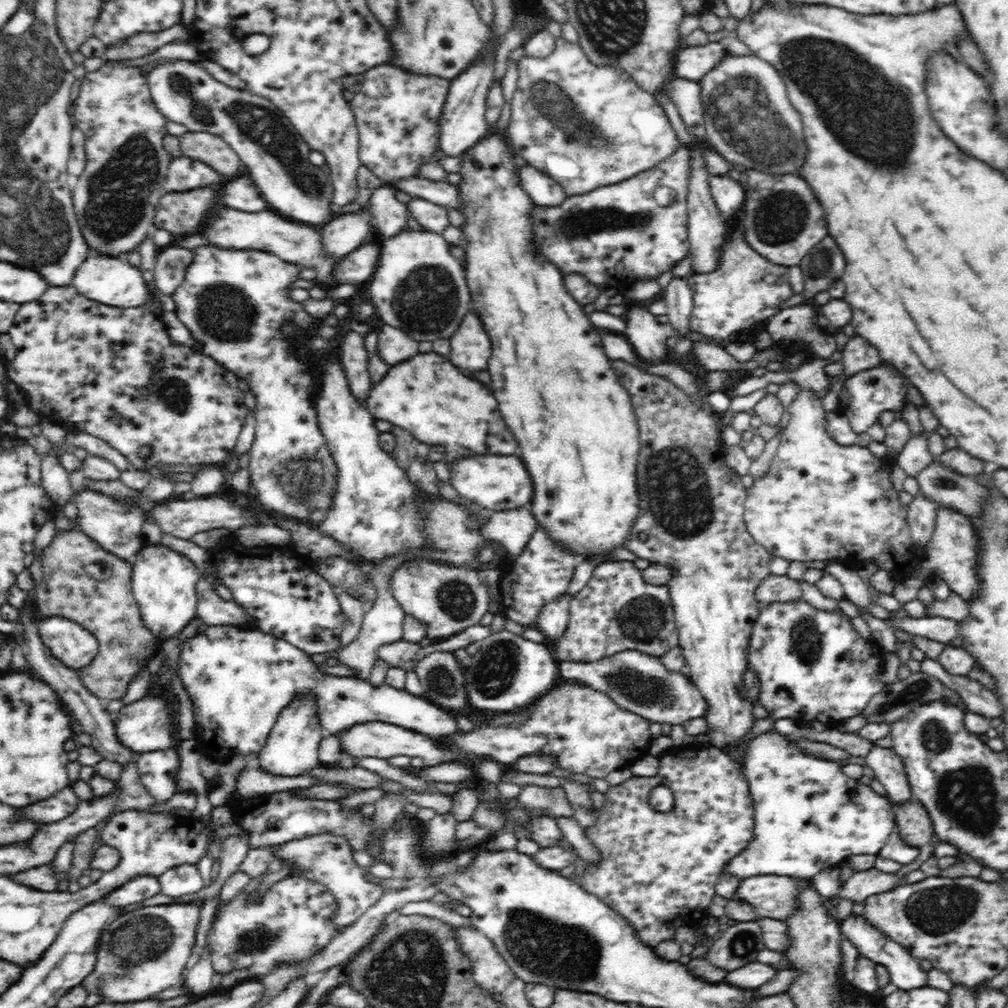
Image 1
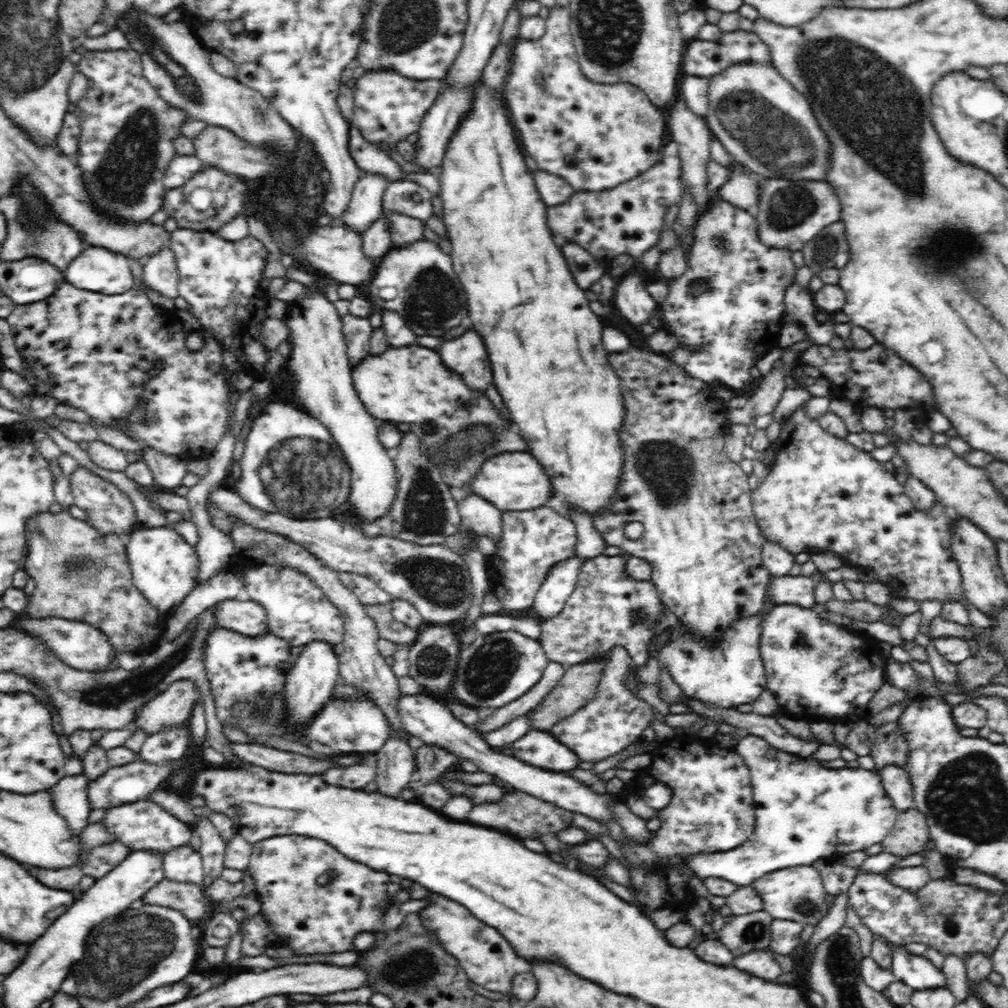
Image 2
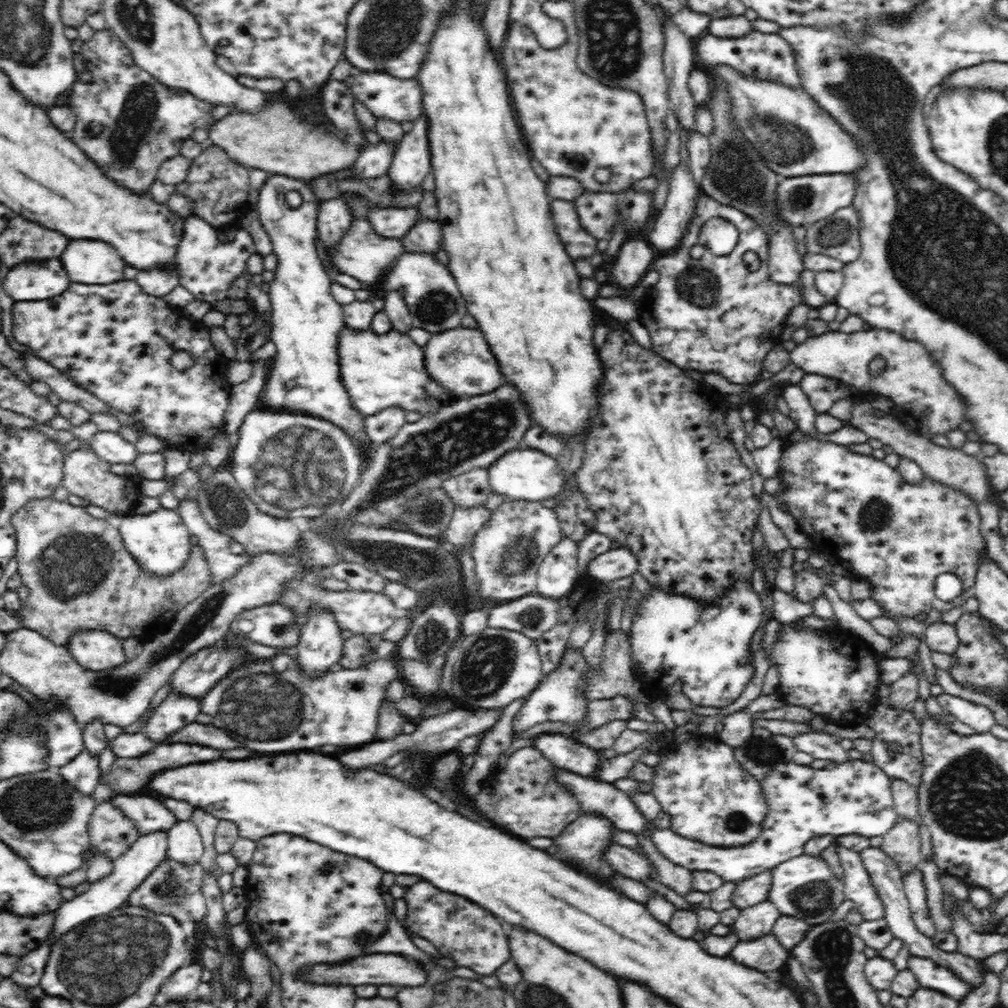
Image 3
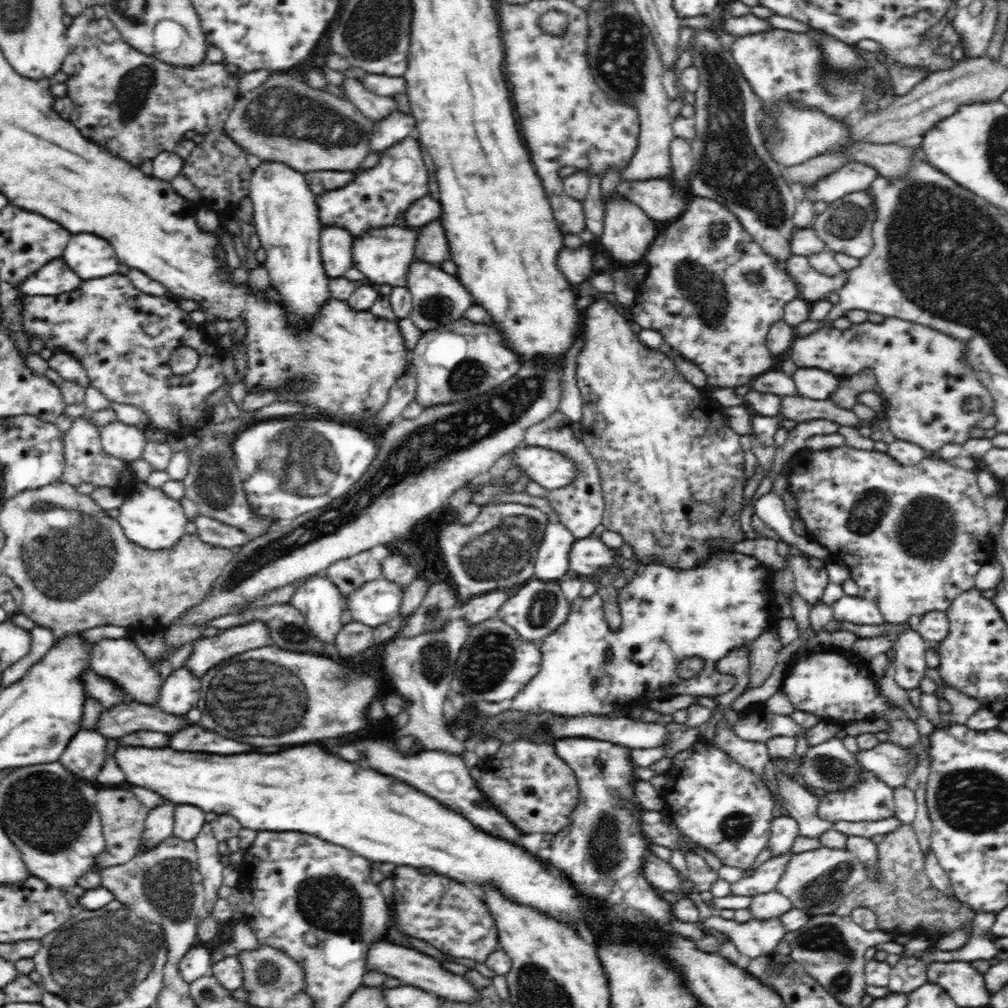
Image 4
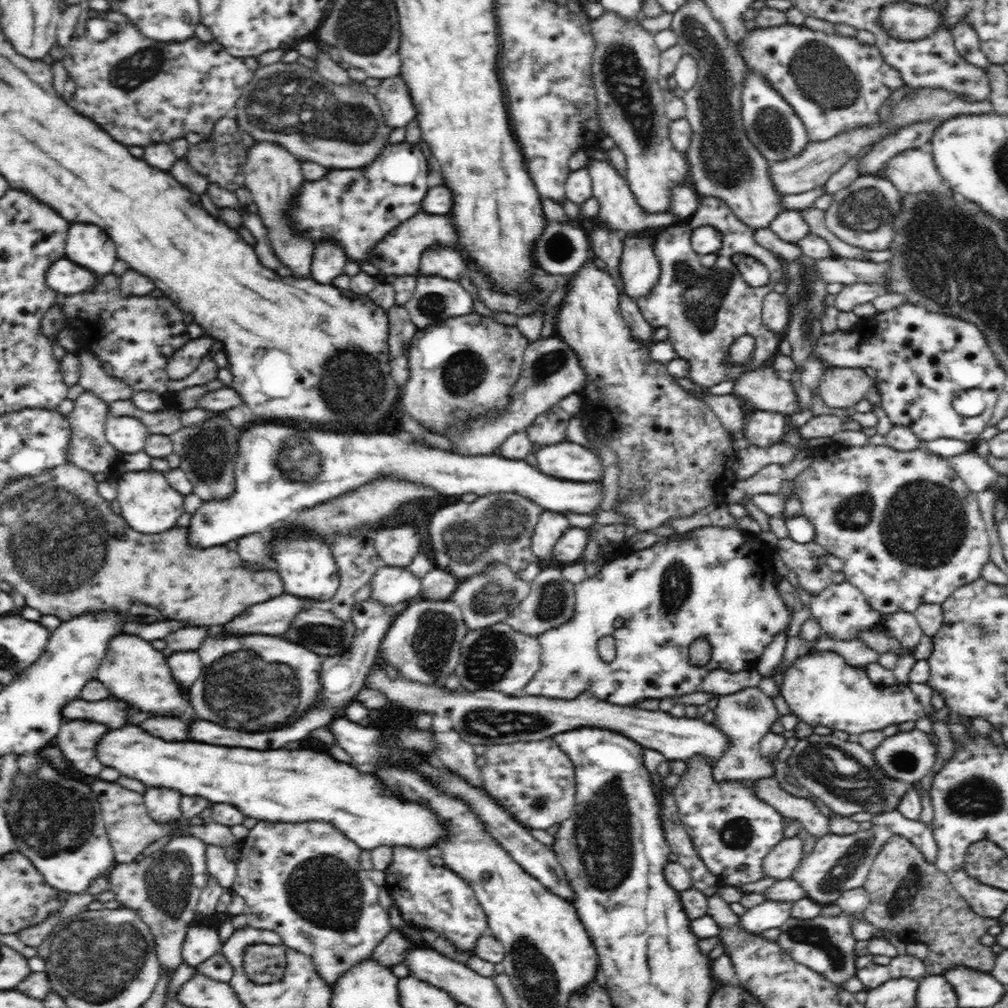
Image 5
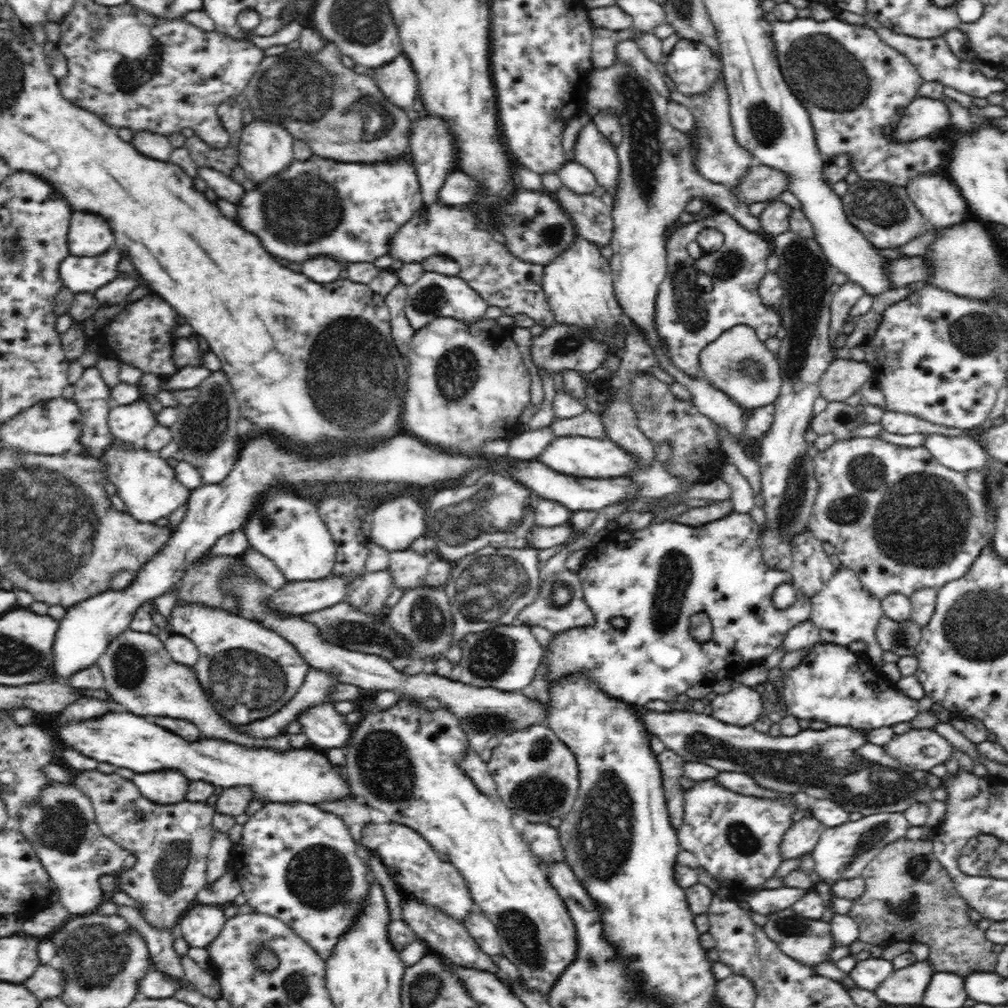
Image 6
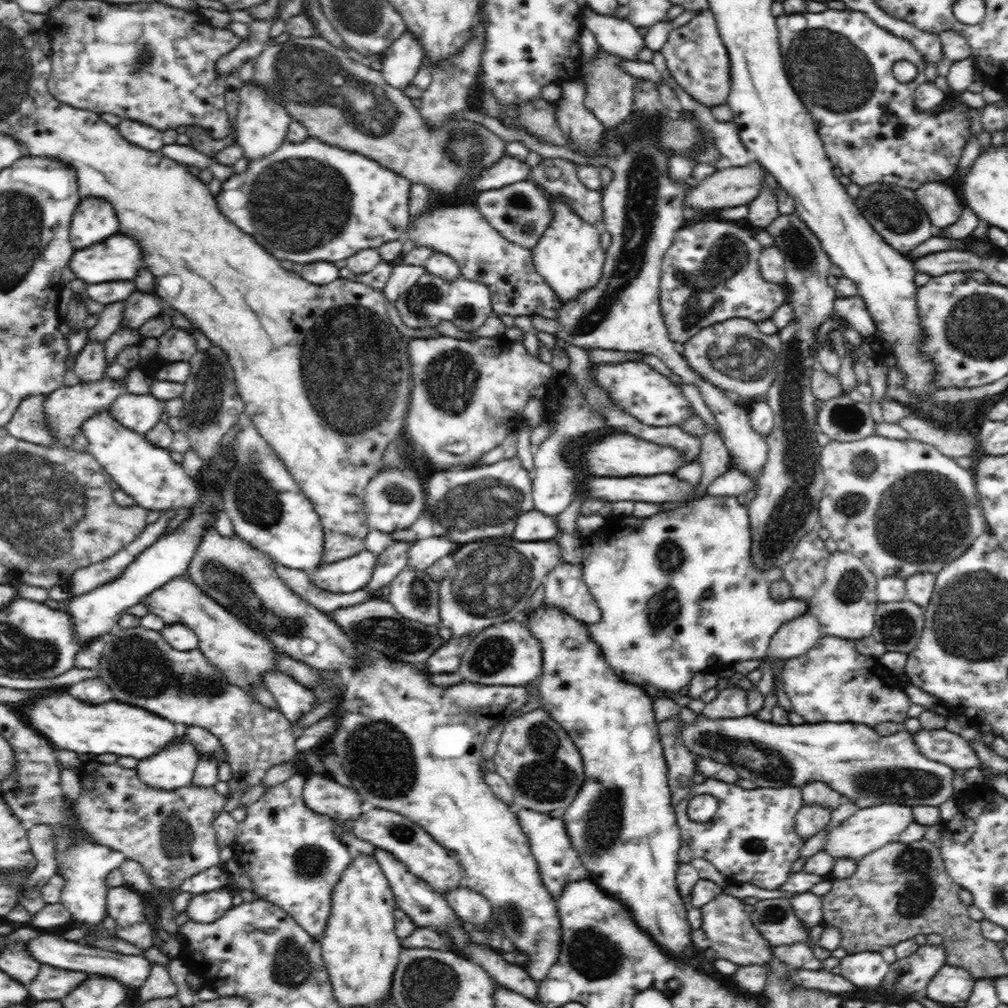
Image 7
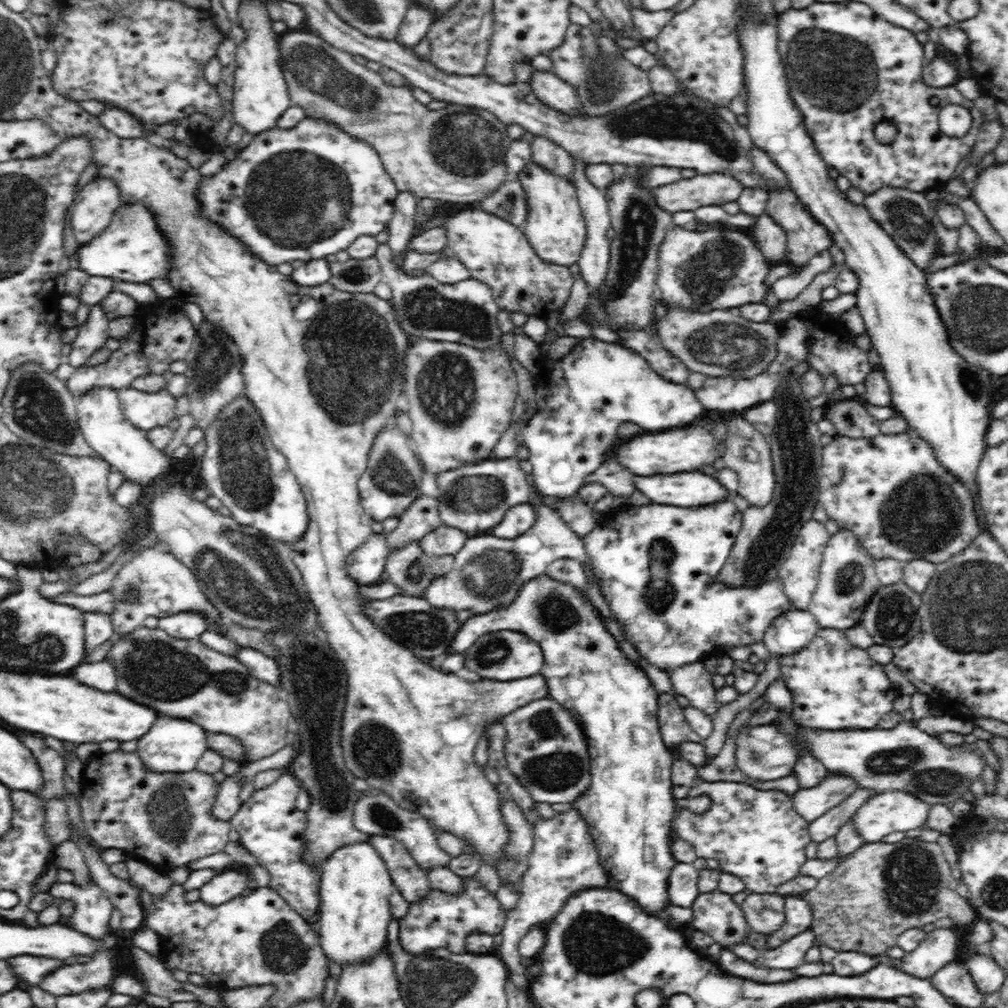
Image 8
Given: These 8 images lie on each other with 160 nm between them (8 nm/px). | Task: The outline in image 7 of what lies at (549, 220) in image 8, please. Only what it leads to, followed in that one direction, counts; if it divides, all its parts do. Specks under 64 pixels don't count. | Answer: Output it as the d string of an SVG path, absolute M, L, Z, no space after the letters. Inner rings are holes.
M546 194L550 201L552 224L544 230L531 254L537 273L550 285L563 304L566 304L576 300L580 292L586 292L598 284L598 280L602 278L605 250L600 247L600 233L593 224L582 220L564 200Z

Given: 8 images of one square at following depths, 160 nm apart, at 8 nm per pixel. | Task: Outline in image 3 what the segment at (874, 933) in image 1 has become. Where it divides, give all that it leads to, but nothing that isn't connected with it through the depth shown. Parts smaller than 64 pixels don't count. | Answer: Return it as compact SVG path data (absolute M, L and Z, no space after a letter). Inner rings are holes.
M910 955L907 968L911 969L922 987L944 992L944 995L958 1002L962 1002L968 992L972 991L972 986L960 976L956 976L950 969L936 964L933 960Z

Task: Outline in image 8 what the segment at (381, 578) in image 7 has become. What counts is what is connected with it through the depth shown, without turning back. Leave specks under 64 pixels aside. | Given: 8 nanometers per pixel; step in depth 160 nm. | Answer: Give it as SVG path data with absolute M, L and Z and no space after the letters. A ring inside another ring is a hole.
M418 496L418 498L412 502L412 506L398 517L398 527L393 532L385 534L389 550L398 550L398 548L404 548L406 544L420 541L426 534L440 527L442 523L440 523L438 504L441 506L442 501L444 501L444 496L442 496L440 502L438 502L438 498L434 500L434 498Z

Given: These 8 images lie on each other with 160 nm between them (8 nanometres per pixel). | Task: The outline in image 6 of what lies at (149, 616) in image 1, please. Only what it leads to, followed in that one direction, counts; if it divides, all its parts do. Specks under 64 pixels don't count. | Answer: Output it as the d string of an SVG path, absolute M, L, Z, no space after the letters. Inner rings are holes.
M110 444L103 453L104 464L108 465L108 481L116 486L117 495L126 504L128 511L138 523L151 523L167 518L190 498L192 490L176 479L175 468L171 468L155 452L134 444Z

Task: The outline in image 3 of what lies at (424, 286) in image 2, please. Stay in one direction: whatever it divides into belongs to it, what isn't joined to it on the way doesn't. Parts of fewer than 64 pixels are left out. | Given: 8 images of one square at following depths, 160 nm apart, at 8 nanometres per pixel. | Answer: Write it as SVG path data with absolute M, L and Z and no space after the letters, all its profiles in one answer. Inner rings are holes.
M404 252L382 278L384 292L400 292L406 306L411 311L413 327L438 333L461 326L460 320L466 316L466 302L458 290L454 275L448 267L436 261L431 254Z

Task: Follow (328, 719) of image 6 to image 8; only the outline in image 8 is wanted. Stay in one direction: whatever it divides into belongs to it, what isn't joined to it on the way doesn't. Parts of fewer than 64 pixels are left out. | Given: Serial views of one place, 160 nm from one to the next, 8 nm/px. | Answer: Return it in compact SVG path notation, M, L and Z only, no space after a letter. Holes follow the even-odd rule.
M239 646L239 648L237 660L246 666L246 669L252 673L252 677L281 690L280 663L257 650L252 650L245 646Z

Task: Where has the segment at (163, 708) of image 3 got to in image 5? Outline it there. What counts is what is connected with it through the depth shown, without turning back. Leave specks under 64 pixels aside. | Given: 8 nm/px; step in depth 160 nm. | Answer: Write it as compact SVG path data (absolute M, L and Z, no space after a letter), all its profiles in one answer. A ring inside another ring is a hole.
M186 650L186 652L172 652L167 657L168 666L175 682L185 694L189 694L192 684L201 676L203 670L202 659L197 652Z

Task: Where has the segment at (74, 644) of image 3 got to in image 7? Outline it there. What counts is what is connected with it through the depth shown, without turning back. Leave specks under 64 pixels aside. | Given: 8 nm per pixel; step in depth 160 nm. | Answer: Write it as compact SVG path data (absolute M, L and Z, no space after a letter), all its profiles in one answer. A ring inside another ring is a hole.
M141 625L121 629L116 626L105 635L105 645L99 662L99 676L114 693L113 698L124 704L145 708L162 718L170 720L179 728L199 726L217 736L227 752L226 761L230 764L231 776L228 780L229 793L248 792L260 784L269 768L288 762L300 753L294 747L297 738L292 735L293 724L276 709L268 709L259 703L241 685L232 684L209 663L198 648L180 651L172 648L160 632L146 629Z

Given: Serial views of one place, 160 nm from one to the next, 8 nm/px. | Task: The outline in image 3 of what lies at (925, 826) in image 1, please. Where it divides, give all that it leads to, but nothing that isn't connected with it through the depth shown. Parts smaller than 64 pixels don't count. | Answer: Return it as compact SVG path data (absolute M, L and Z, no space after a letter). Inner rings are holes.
M899 819L882 838L880 848L898 863L902 877L919 868L923 854L918 822Z

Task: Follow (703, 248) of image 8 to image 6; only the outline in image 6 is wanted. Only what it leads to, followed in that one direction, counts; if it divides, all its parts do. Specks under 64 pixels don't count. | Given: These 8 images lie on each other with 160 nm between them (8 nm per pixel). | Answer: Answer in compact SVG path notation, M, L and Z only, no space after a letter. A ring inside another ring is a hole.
M717 209L710 216L693 223L678 225L666 245L666 278L659 286L655 304L655 329L665 341L670 362L691 378L707 380L700 370L700 352L726 330L738 324L750 325L757 337L766 342L776 336L781 315L774 306L767 306L759 295L760 280L766 274L766 260L770 244L761 235L748 232L725 211ZM703 228L714 228L724 235L723 245L717 251L702 251L701 256L690 256L686 246L696 240ZM698 272L712 278L712 290L702 291L696 283Z

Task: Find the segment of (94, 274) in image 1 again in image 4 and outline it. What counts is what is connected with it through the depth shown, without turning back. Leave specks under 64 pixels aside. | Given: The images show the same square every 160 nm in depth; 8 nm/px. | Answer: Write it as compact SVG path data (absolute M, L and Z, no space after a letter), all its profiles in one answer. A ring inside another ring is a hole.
M71 234L62 257L84 281L118 273L114 248L94 234Z

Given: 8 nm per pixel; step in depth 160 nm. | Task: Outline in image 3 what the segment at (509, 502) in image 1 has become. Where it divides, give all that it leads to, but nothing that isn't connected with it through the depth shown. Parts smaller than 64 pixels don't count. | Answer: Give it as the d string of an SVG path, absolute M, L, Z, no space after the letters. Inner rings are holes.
M524 446L498 457L486 472L491 491L502 494L505 500L542 502L558 495L564 486L564 471L560 467L559 460Z

